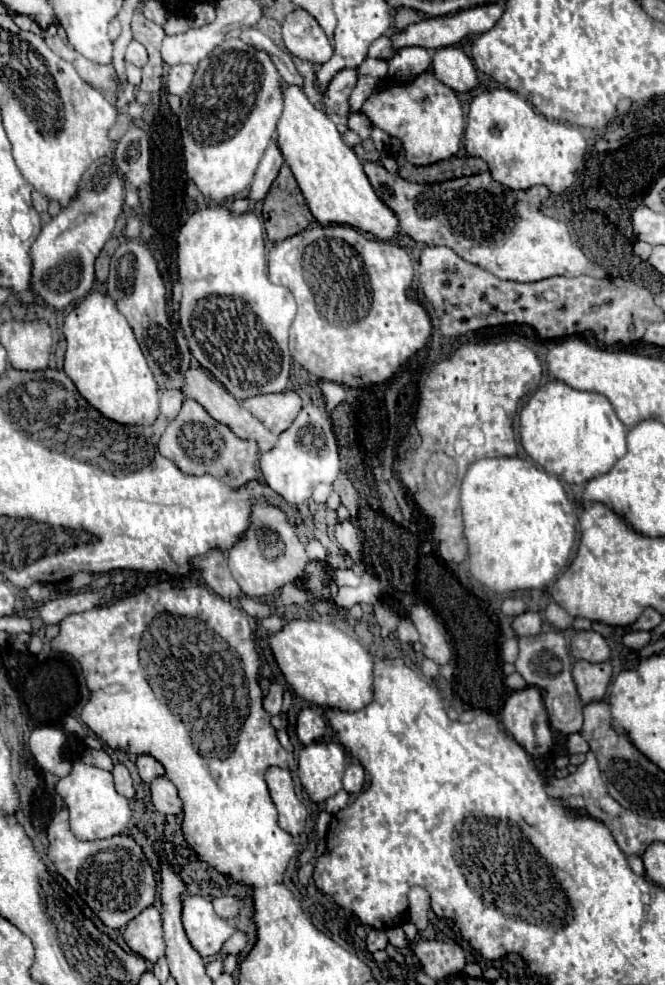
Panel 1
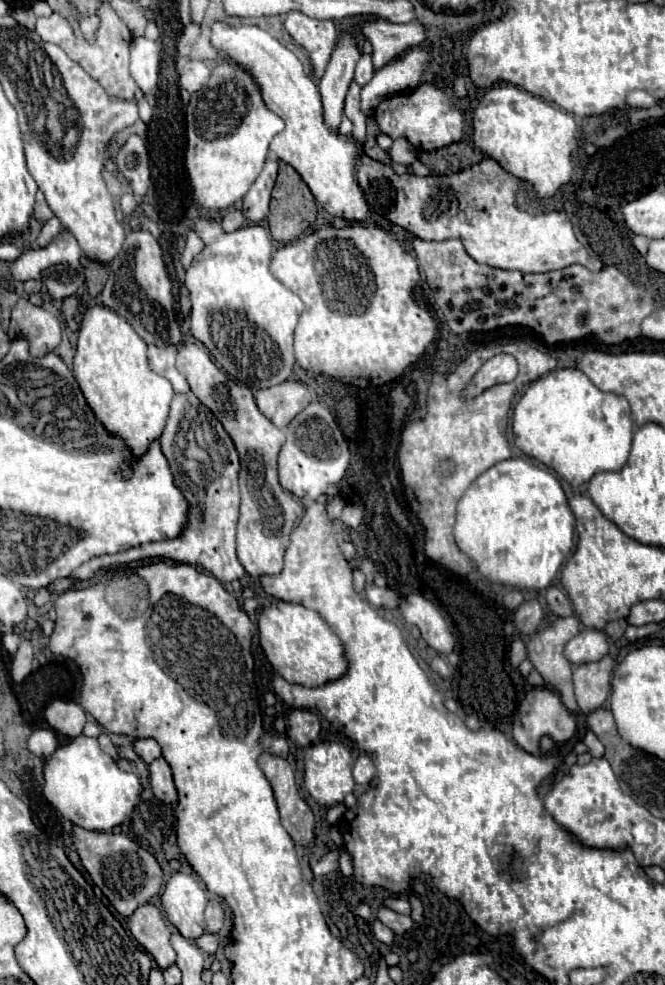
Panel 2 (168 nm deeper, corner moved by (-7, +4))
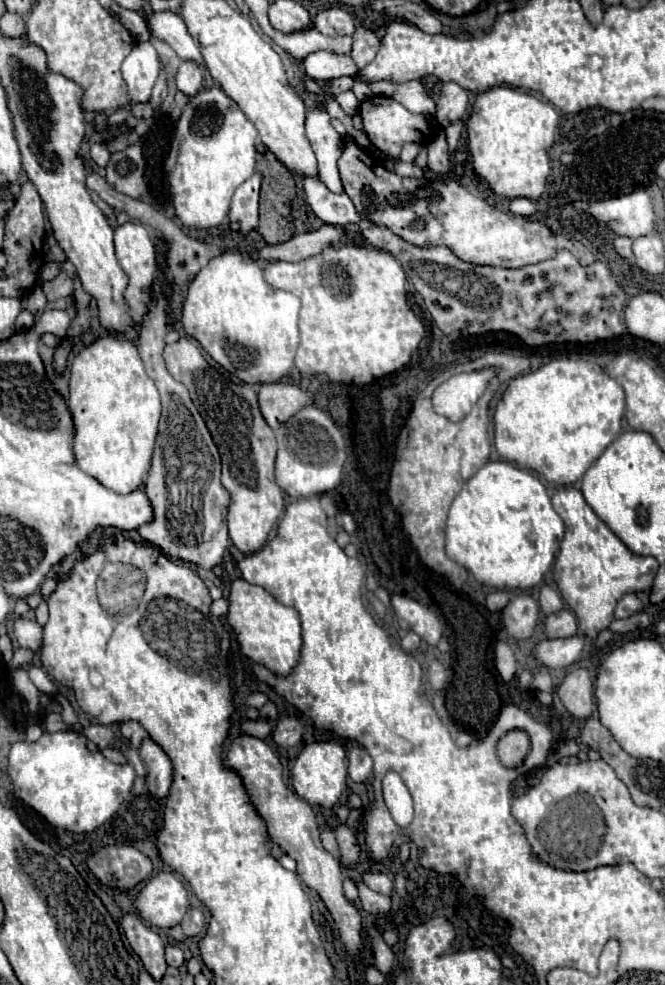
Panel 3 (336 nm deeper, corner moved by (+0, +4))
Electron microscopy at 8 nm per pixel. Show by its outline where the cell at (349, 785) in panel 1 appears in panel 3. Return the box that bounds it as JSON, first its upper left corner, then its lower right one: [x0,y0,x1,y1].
[348,746,372,782]

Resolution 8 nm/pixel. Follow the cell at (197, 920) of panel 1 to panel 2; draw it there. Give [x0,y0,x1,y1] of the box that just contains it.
[161,872,207,940]

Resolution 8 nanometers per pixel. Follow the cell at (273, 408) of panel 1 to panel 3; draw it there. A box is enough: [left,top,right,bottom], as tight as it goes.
[258,382,308,430]

